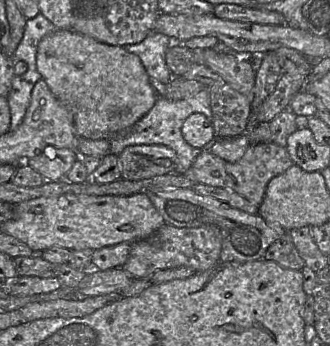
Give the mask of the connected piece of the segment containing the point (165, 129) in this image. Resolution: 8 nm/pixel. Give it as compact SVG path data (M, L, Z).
M204 89L185 99L171 101L158 96L153 107L125 133L110 140L110 154L118 156L127 146L141 144L162 144L175 151L177 155L177 167L175 172L184 174L193 164L196 157L201 152L189 145L182 135L182 125L185 119L192 113L202 113L212 121L212 111L210 107L210 95Z

